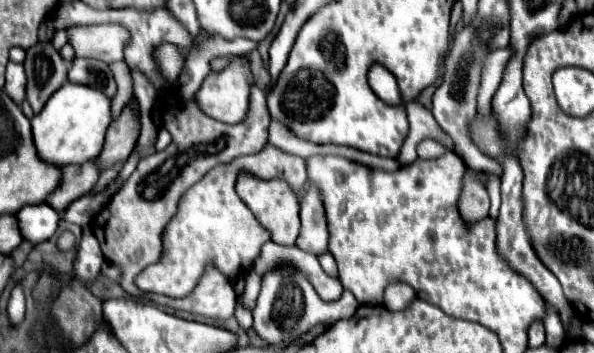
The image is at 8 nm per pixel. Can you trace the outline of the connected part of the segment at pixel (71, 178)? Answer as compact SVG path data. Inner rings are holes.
M96 159L86 161L82 165L68 165L62 167L62 183L56 187L56 191L52 191L52 195L46 199L48 205L52 205L52 209L56 209L58 213L64 213L64 209L76 201L78 197L86 195L92 191L92 187L98 181L98 167L96 167Z

